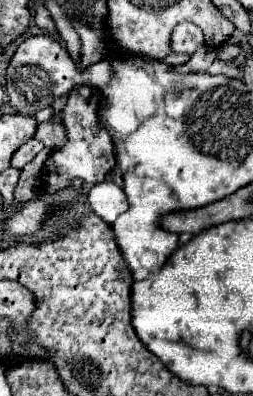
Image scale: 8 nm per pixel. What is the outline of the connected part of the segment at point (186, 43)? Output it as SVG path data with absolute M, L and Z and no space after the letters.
M181 22L175 28L173 38L171 38L173 52L181 52L181 54L193 54L203 44L205 44L205 36L203 36L201 28L191 22Z

